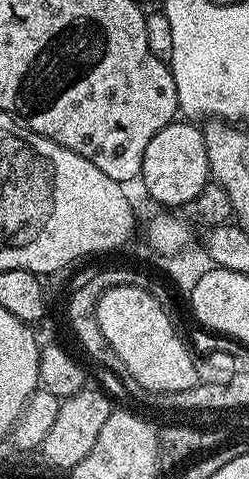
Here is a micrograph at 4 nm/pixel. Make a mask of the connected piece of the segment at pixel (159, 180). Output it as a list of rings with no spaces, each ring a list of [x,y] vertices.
[[[174,122],[163,126],[163,130],[151,138],[147,154],[143,154],[140,183],[145,183],[146,194],[165,210],[180,209],[180,204],[192,205],[211,180],[204,131],[193,125],[196,123],[185,123],[189,124]]]

